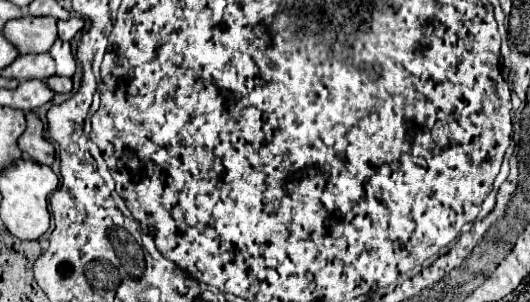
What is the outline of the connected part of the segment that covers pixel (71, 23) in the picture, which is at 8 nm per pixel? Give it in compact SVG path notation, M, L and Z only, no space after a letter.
M68 18L68 20L58 20L58 38L62 40L72 40L76 36L76 32L80 32L84 28L84 20L82 18Z

